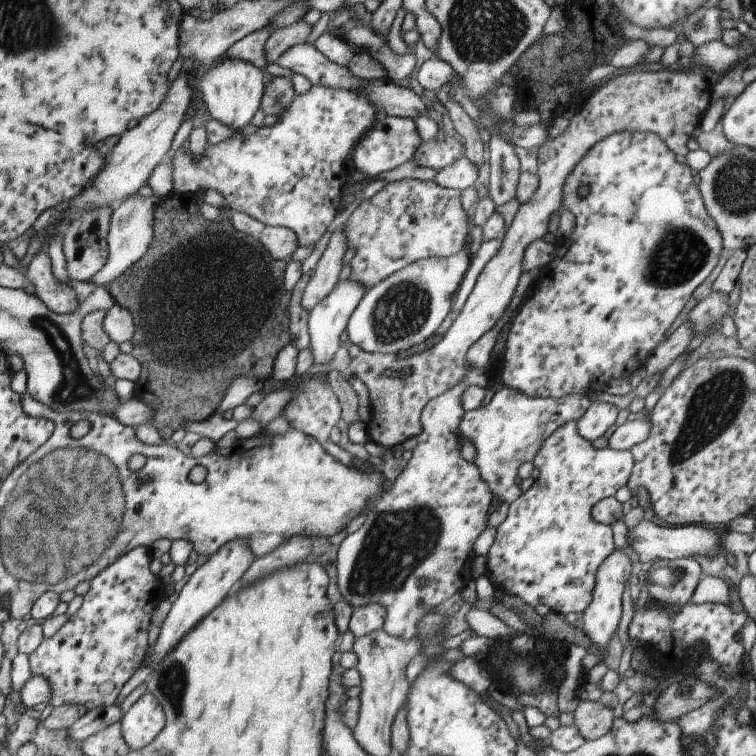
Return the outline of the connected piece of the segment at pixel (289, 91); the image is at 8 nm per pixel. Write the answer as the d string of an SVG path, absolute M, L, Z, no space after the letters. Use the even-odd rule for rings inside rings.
M277 76L265 83L264 96L261 107L265 114L278 116L292 102L296 92L292 79L286 76Z

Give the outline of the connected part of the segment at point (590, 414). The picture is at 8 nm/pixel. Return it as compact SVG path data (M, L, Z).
M597 401L591 403L590 408L577 420L577 429L580 436L592 442L608 432L616 422L619 408L609 402Z

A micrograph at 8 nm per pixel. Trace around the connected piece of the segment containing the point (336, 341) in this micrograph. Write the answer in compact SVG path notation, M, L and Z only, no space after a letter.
M344 278L339 280L335 287L313 306L309 312L308 330L311 334L311 346L314 362L328 363L340 347L340 335L347 329L347 324L352 312L365 293L365 286L355 280Z

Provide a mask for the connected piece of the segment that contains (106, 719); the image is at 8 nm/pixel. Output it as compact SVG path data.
M120 705L98 707L84 713L67 731L70 741L82 742L89 736L104 730L112 723L117 723L123 717Z

